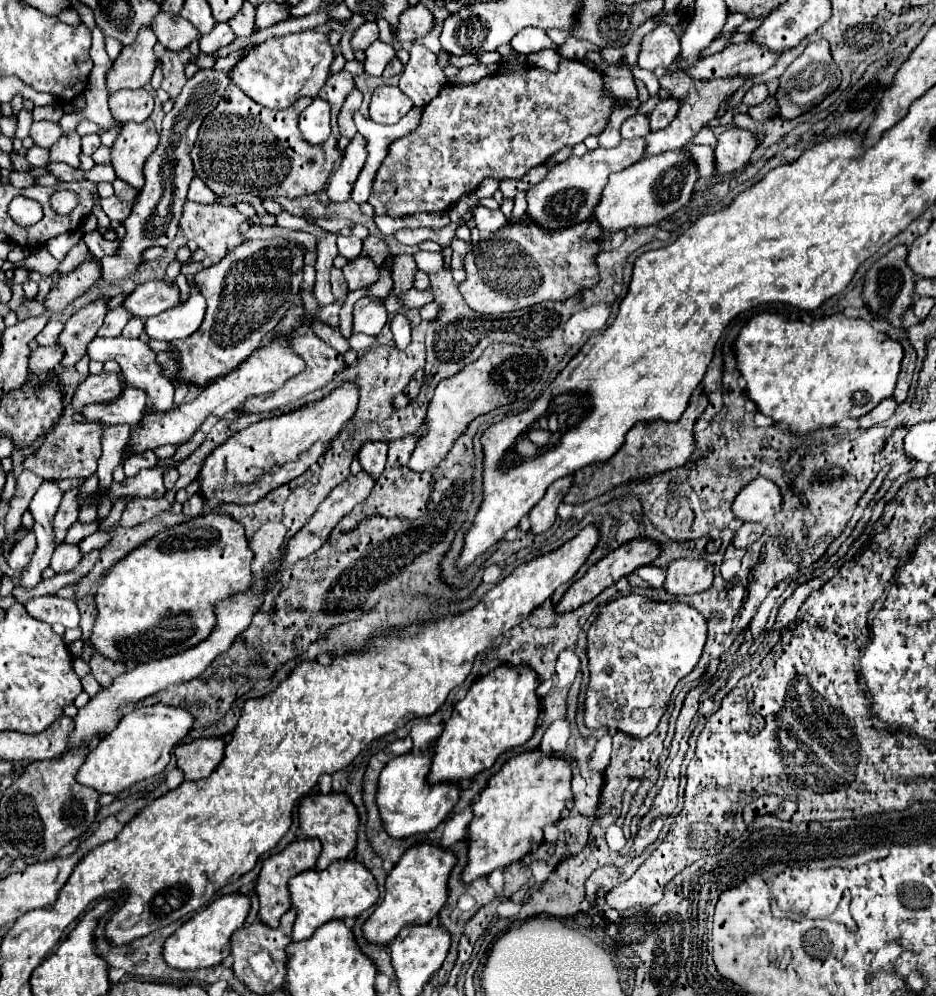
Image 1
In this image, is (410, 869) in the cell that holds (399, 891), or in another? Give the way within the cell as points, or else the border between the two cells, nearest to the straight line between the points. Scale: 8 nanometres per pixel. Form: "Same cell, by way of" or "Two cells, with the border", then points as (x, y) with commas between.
Same cell, by way of (405, 885), (397, 876)

